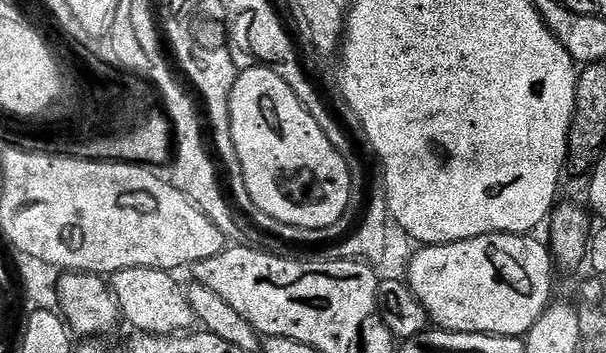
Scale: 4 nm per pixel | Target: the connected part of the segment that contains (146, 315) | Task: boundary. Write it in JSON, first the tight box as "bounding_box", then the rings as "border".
{"bounding_box":[111,267,194,335],"border":[[[149,267],[122,269],[111,276],[112,296],[120,307],[123,322],[146,335],[178,335],[187,332],[194,323],[192,310],[185,288],[176,284],[176,278],[175,274]]]}

